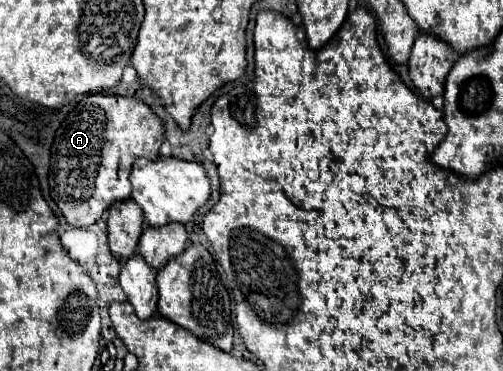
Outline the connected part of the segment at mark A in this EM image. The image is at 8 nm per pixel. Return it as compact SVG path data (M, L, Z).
M107 92L83 96L59 126L51 146L51 196L67 224L91 226L113 202L131 198L131 164L137 156L157 160L163 134L161 118L133 96Z

